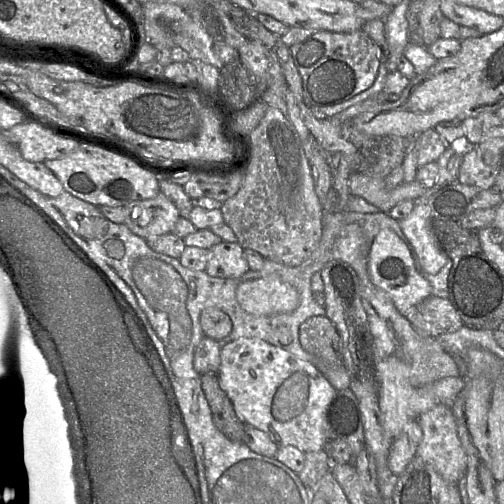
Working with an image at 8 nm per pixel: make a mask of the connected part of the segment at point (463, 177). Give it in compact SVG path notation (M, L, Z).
M476 146L469 147L463 157L458 172L458 182L480 189L491 189L499 173L498 166L485 164Z

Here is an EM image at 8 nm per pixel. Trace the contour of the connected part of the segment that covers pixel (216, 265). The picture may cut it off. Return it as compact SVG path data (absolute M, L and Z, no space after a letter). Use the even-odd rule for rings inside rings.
M221 241L209 249L205 272L212 277L240 278L249 270L242 246L236 242Z

